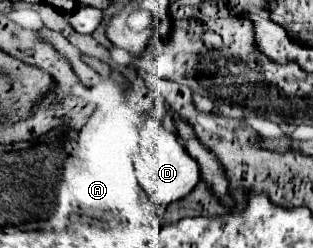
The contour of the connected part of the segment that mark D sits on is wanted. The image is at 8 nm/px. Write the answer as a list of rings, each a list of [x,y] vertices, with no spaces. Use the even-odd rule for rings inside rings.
[[[158,126],[156,134],[150,136],[150,140],[144,138],[144,144],[140,146],[140,152],[134,156],[134,168],[138,184],[148,192],[150,200],[156,206],[166,206],[174,200],[184,198],[198,182],[200,178],[200,166],[186,148],[178,142],[178,138],[172,132],[166,132],[162,126]]]

